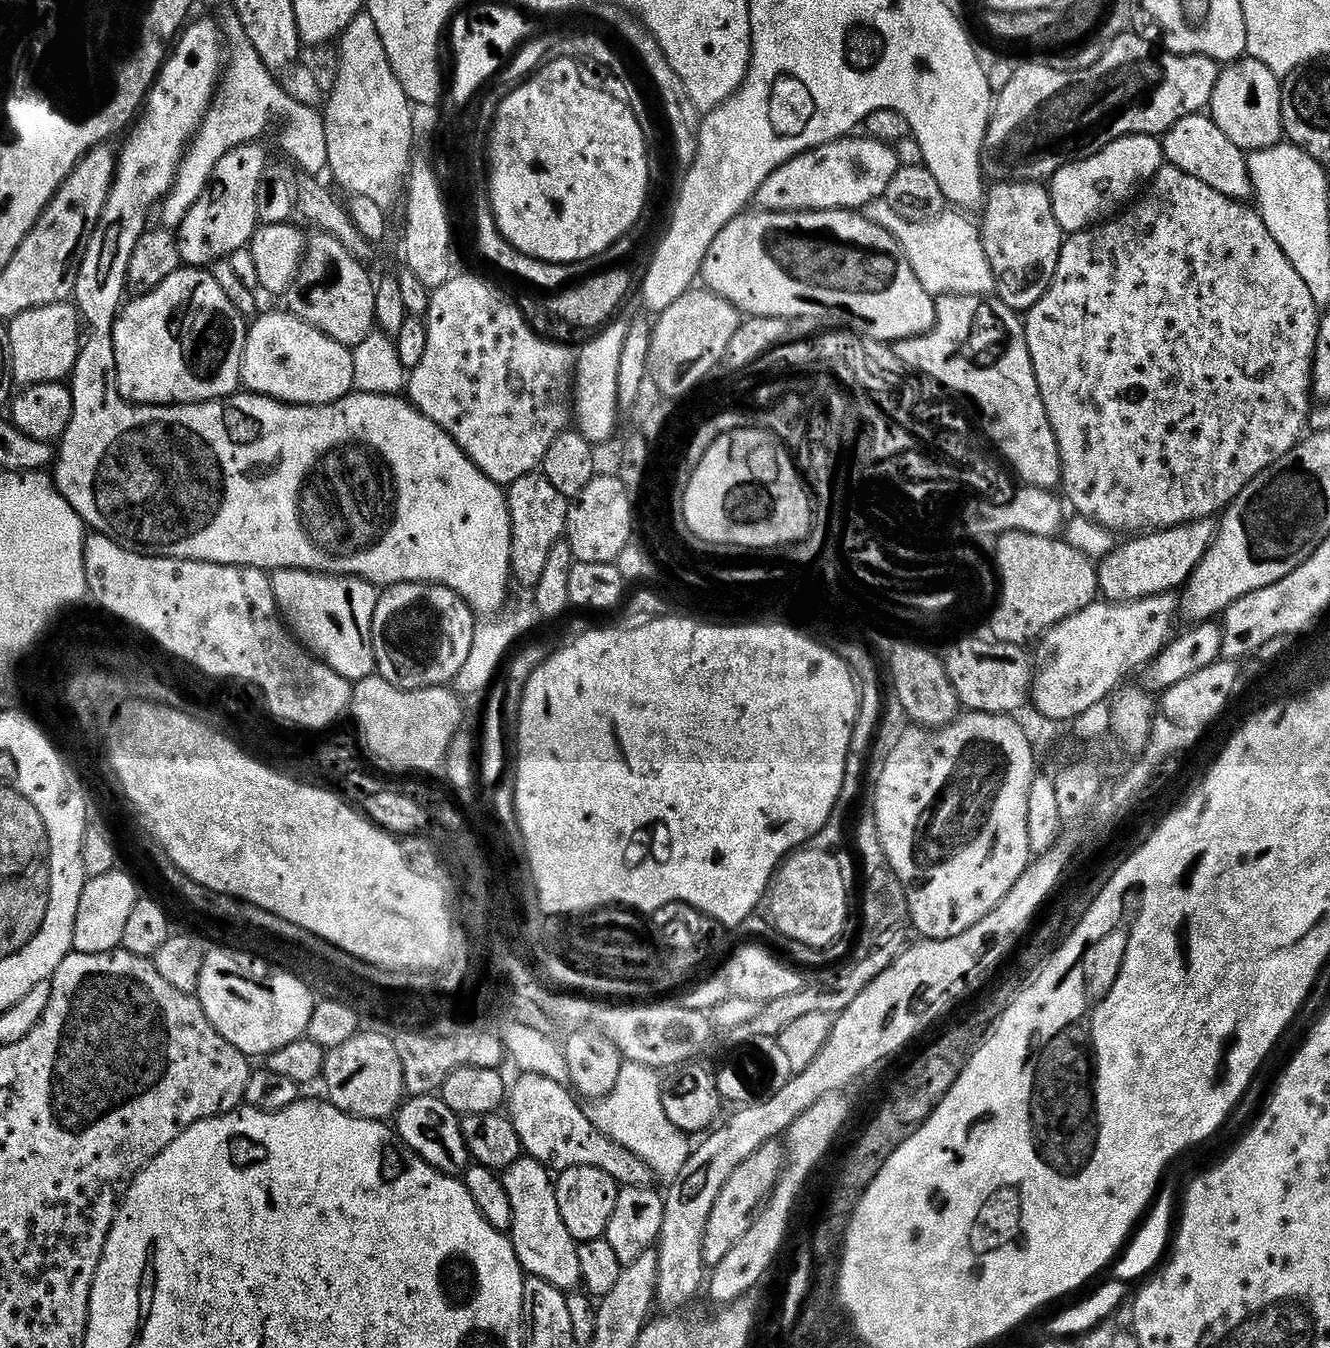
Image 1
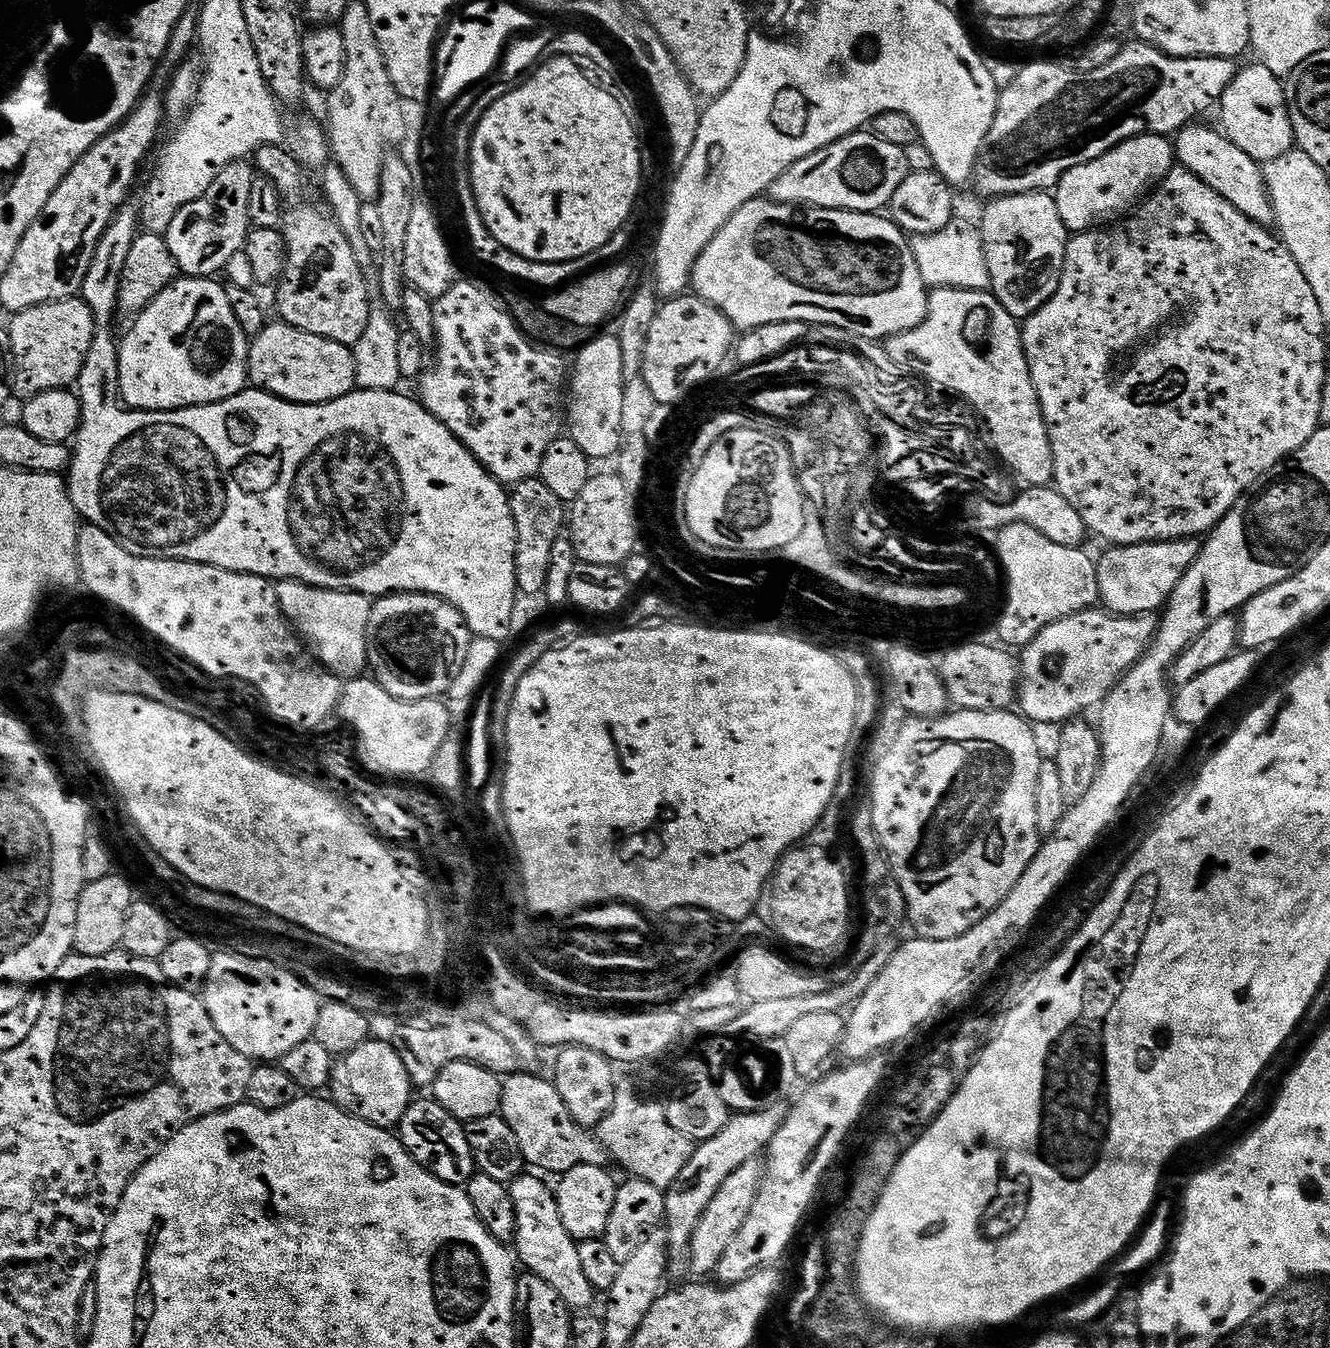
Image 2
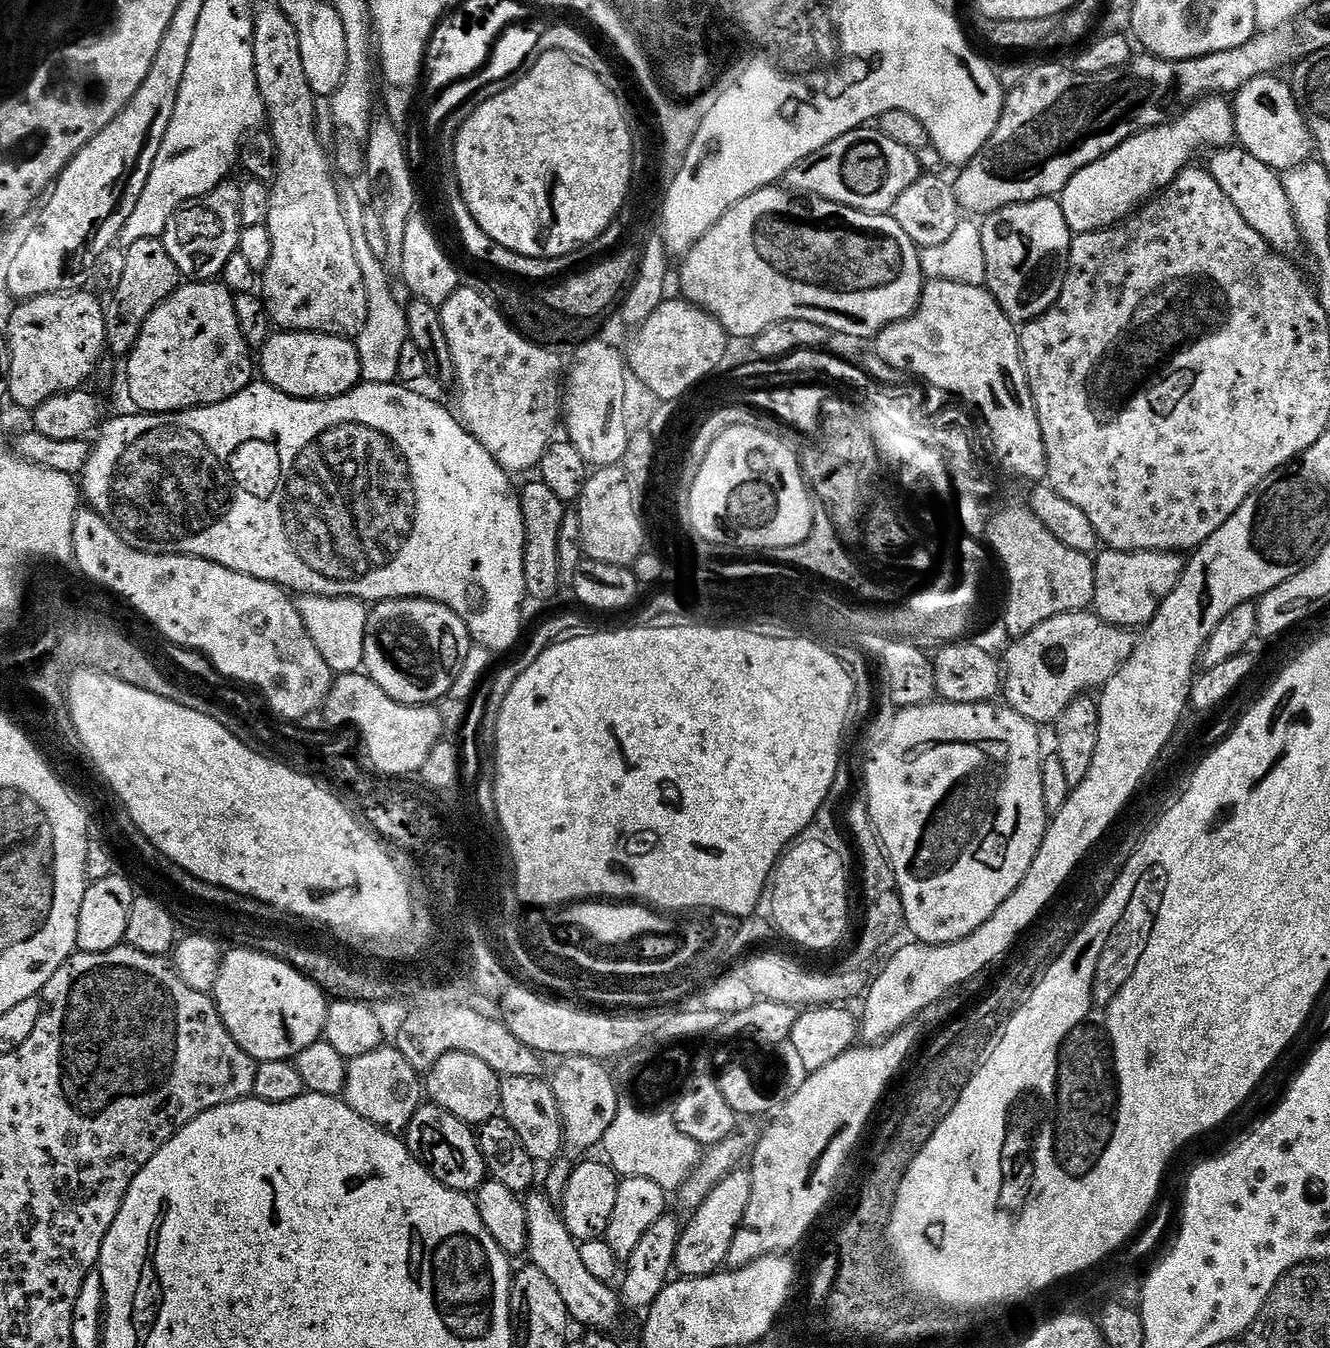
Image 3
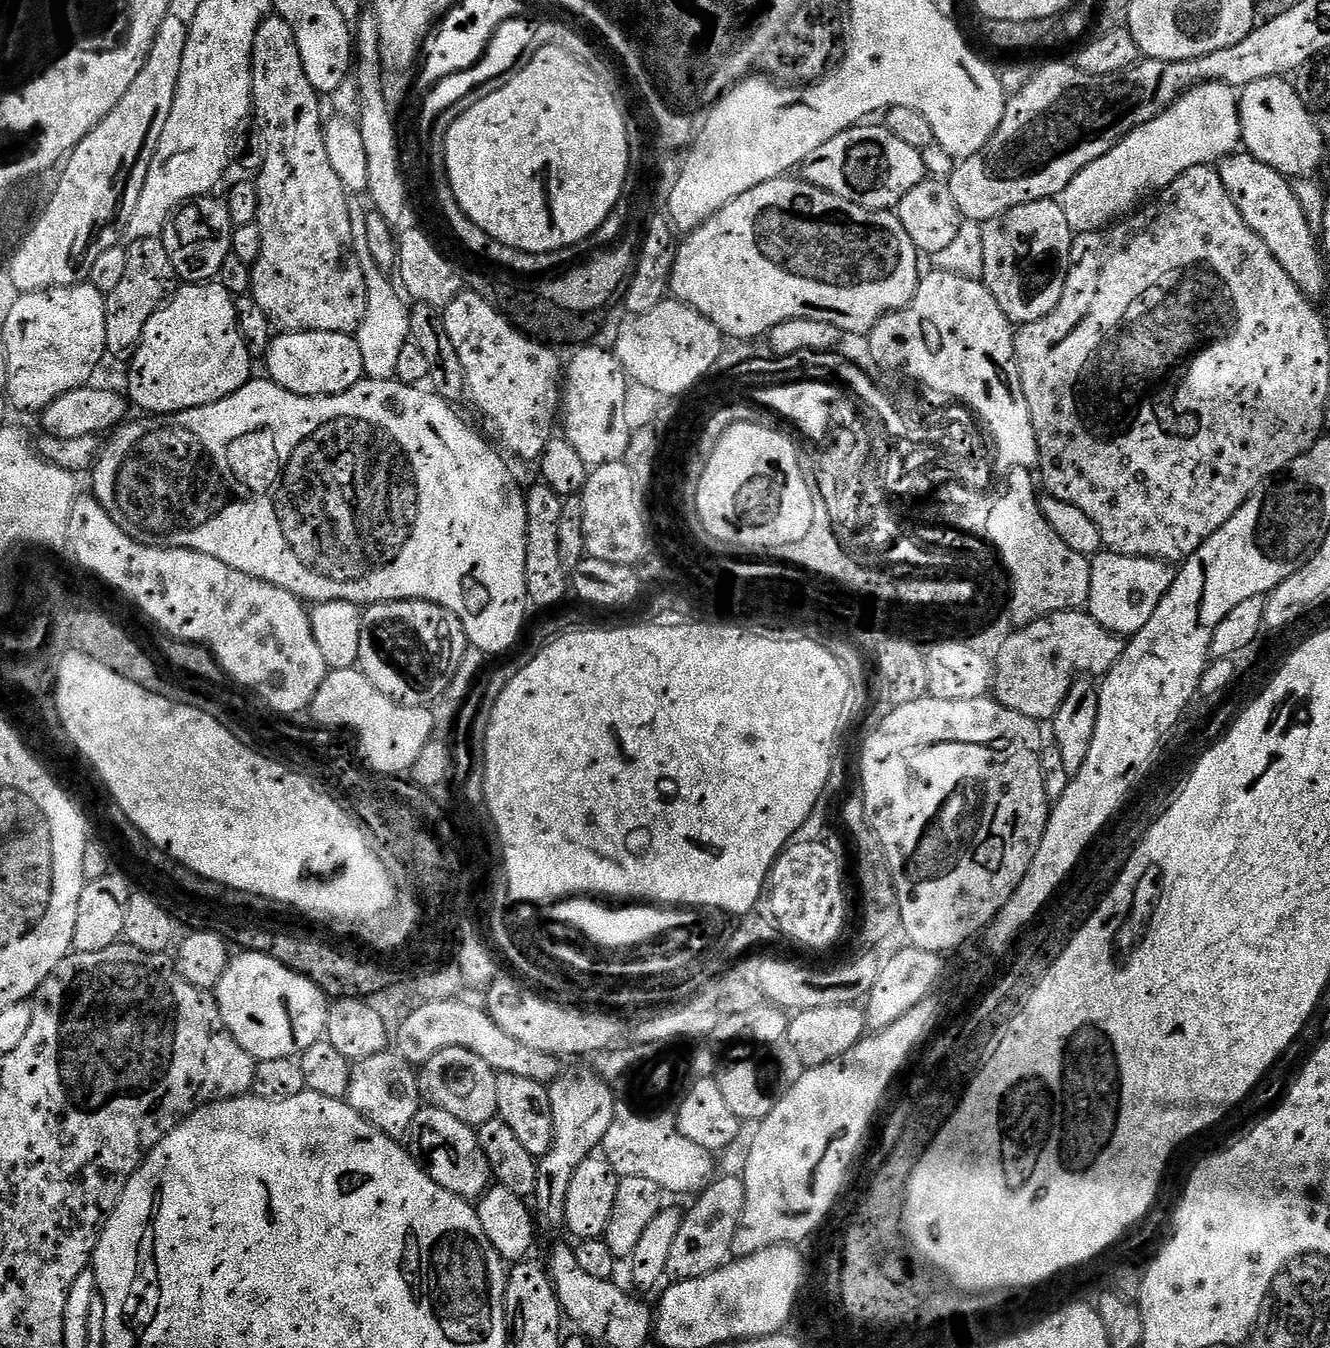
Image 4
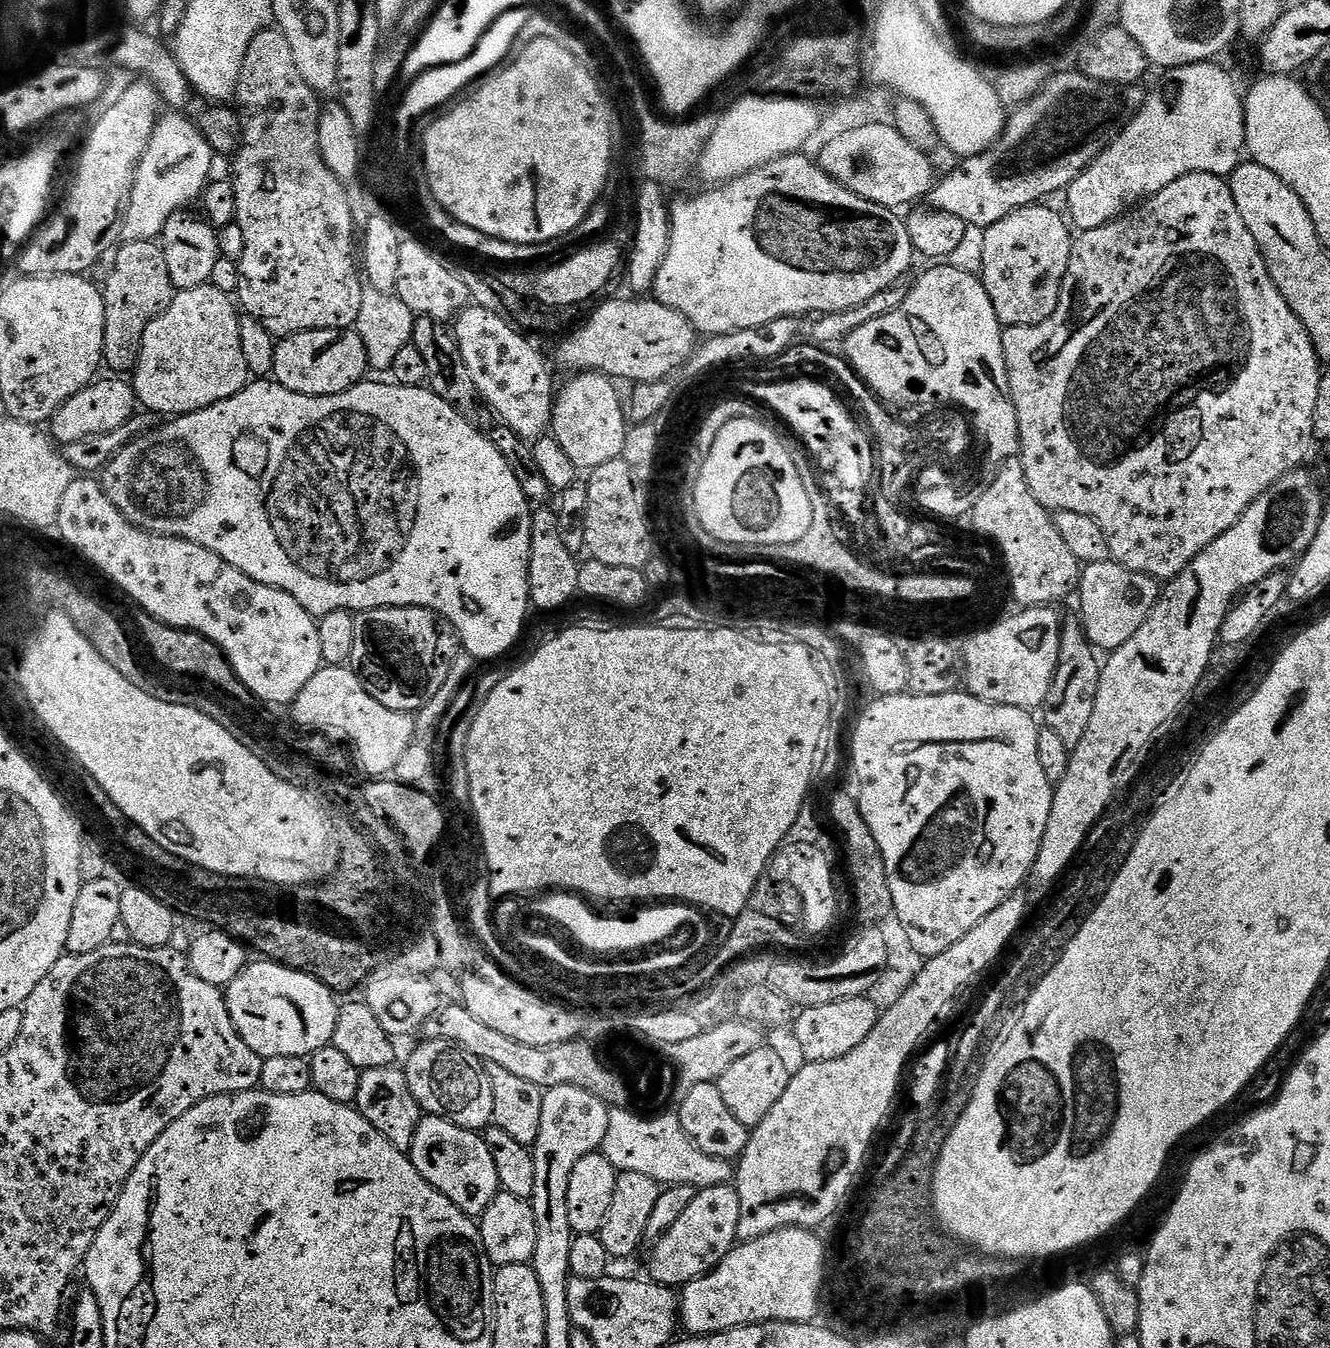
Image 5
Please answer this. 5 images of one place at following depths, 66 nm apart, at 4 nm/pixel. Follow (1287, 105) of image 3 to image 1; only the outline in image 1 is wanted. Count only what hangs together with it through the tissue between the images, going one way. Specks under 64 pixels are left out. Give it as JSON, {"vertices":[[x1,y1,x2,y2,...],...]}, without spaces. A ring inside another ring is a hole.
{"vertices":[[1251,58,1233,62,1221,71,1220,80,1212,95,1210,115,1212,121,1241,148,1245,154,1260,152,1263,148,1273,148,1281,143,1284,136,1282,118,1281,77,1274,75,1262,62]]}

